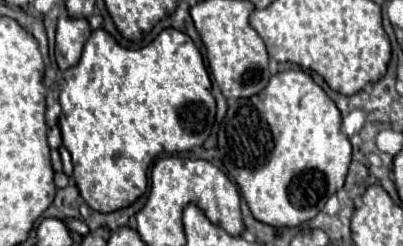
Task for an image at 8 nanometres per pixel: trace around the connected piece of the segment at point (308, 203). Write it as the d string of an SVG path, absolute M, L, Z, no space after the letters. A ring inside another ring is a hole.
M287 69L287 71L281 71L281 73L273 75L269 85L259 95L253 95L249 99L229 99L227 115L219 125L219 153L221 153L221 159L223 159L223 165L225 165L227 173L237 181L237 185L239 185L239 189L243 193L253 217L257 221L261 221L261 223L271 225L271 227L297 227L297 225L313 219L323 209L325 201L343 187L345 175L347 175L347 169L349 169L349 163L351 163L351 143L349 143L349 137L343 135L343 131L341 131L341 113L339 113L337 105L313 81L313 77L309 73L305 73L305 71L301 71L301 69Z

